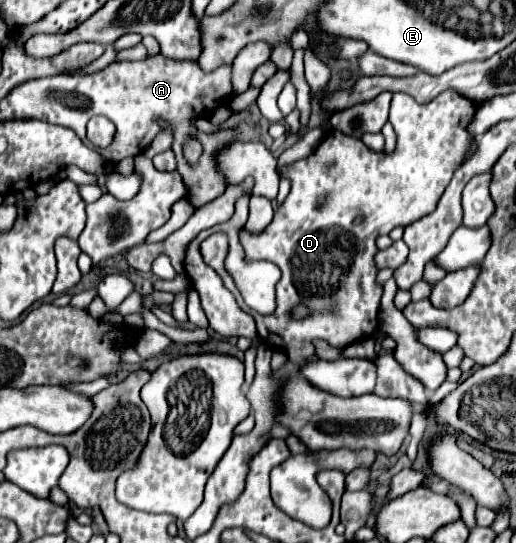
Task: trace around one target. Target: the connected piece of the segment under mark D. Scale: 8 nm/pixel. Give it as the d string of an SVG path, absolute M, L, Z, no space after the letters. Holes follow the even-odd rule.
M444 91L424 105L418 105L406 93L396 93L388 117L398 135L394 153L370 151L362 141L328 129L324 141L310 157L278 169L290 181L288 199L276 209L272 225L264 233L240 233L248 259L270 261L282 269L282 279L276 285L276 311L272 315L260 315L250 309L224 267L224 255L210 253L208 257L210 267L220 273L238 305L256 319L262 343L272 349L282 349L294 365L302 367L310 359L316 359L314 339L344 349L378 331L384 289L376 283L380 271L374 261L378 251L376 239L436 209L452 173L472 143L468 125L474 113L476 103L452 91ZM320 197L326 197L326 201L322 209L316 209ZM356 215L364 215L362 225L352 223ZM298 305L306 305L310 317L294 319L292 309Z

